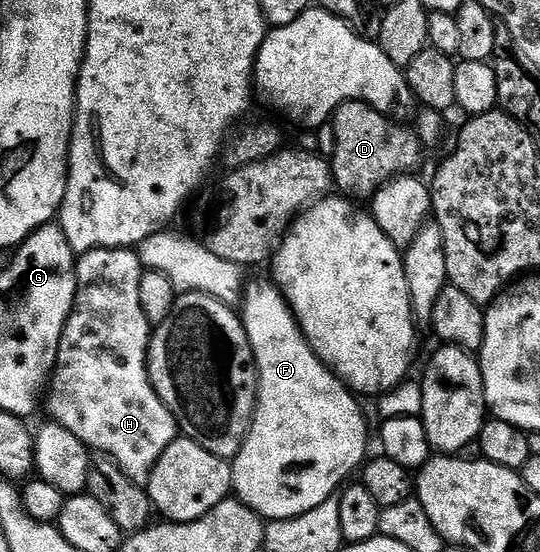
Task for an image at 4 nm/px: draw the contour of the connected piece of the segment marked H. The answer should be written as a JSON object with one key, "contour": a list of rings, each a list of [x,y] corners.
{"contour":[[[96,248],[78,259],[75,267],[75,281],[78,286],[78,289],[75,291],[75,306],[71,309],[71,314],[67,318],[67,323],[63,329],[61,344],[59,345],[59,355],[55,361],[55,369],[49,379],[49,393],[45,398],[45,406],[47,402],[48,408],[51,409],[50,417],[57,424],[69,428],[69,432],[73,432],[73,436],[77,436],[77,440],[84,442],[92,451],[99,450],[95,452],[112,458],[121,468],[121,472],[125,472],[125,476],[129,476],[131,482],[140,484],[146,484],[149,481],[151,470],[157,464],[157,460],[163,455],[165,448],[169,448],[169,444],[175,441],[177,437],[175,417],[172,416],[169,408],[157,396],[149,373],[149,347],[151,345],[153,328],[145,320],[145,312],[141,312],[141,292],[139,289],[141,288],[141,276],[144,269],[145,267],[140,262],[138,253],[131,248],[120,248],[118,250]]]}

